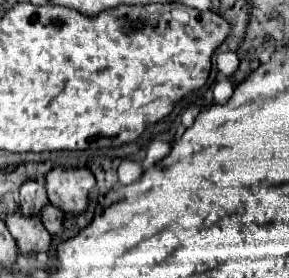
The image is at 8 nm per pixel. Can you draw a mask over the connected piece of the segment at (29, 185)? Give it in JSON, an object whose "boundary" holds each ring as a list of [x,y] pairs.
{"boundary":[[[25,182],[19,190],[19,204],[21,204],[21,212],[35,216],[41,214],[41,208],[45,208],[45,204],[49,204],[45,188],[37,182]]]}

